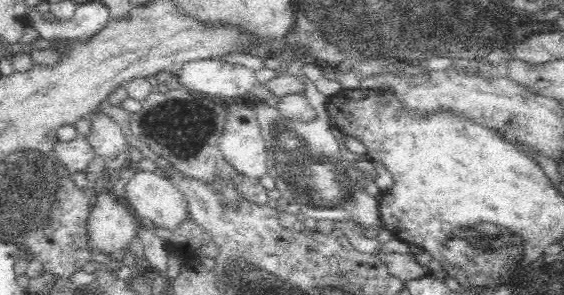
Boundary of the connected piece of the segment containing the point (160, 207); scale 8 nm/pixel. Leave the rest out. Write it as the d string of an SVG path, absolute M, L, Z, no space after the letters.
M136 169L133 180L127 184L127 199L137 211L139 218L148 220L158 230L175 232L190 214L187 199L180 190L171 182L170 178L163 174L143 172Z

